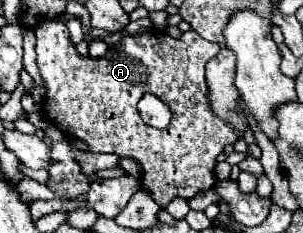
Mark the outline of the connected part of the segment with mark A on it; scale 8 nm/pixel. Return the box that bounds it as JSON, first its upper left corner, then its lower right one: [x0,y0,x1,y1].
[35,19,237,207]

